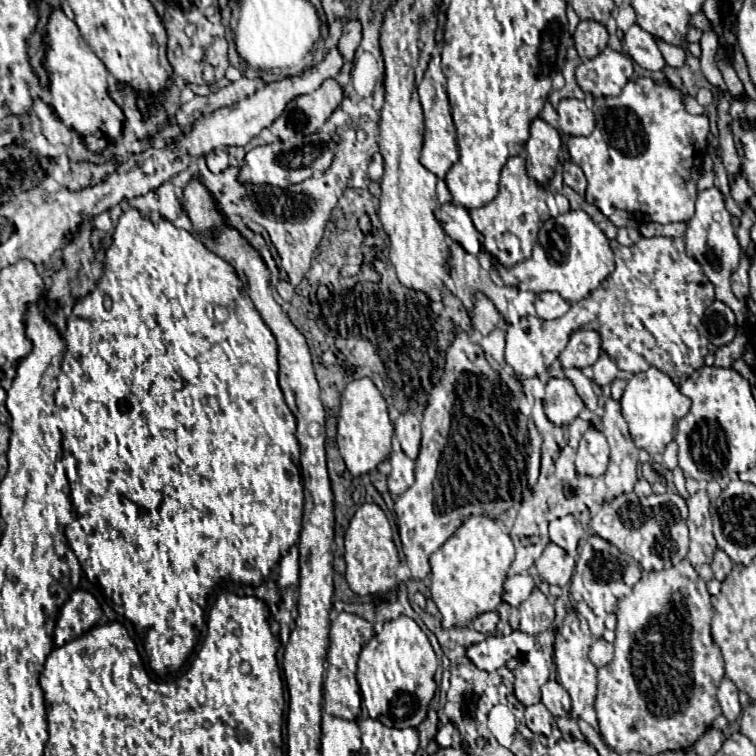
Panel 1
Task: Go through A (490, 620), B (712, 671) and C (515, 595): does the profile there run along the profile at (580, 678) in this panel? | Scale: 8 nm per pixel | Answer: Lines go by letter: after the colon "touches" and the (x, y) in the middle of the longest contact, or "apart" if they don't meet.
A: apart
B: touches (597, 687)
C: apart

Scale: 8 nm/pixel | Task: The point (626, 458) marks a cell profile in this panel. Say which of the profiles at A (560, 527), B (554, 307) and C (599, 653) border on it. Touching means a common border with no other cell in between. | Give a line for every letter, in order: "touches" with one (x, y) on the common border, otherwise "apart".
A: apart
B: apart
C: apart

